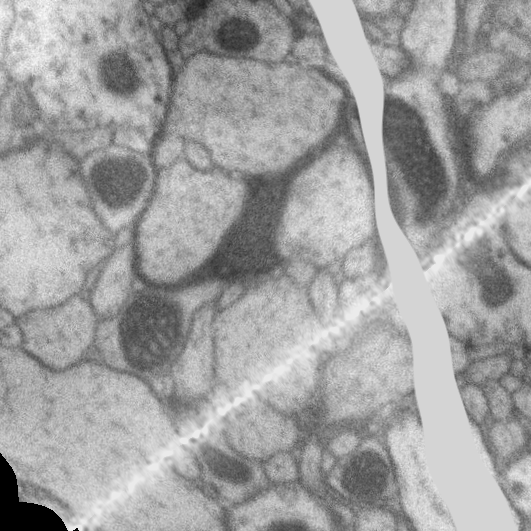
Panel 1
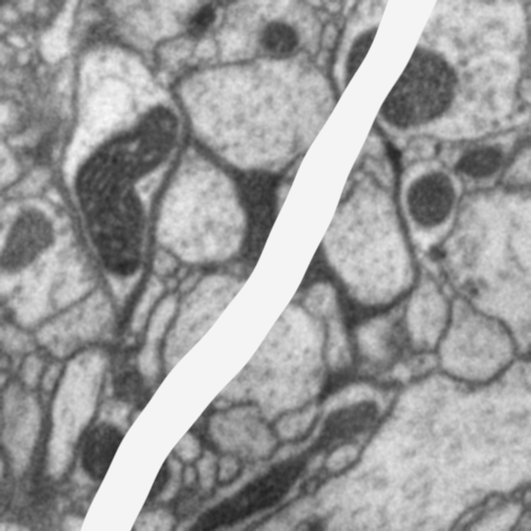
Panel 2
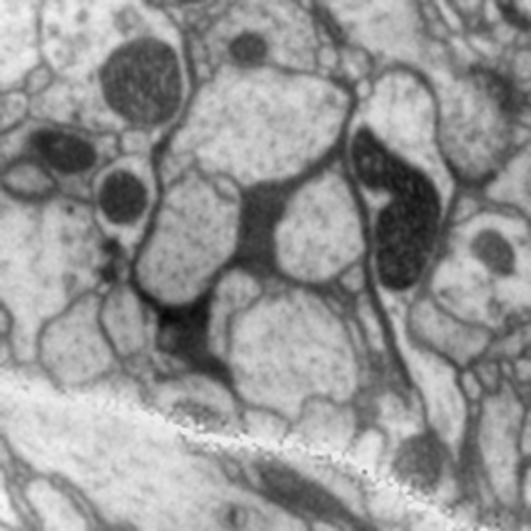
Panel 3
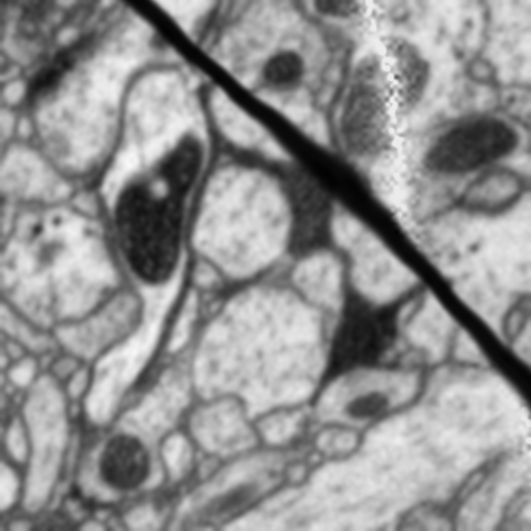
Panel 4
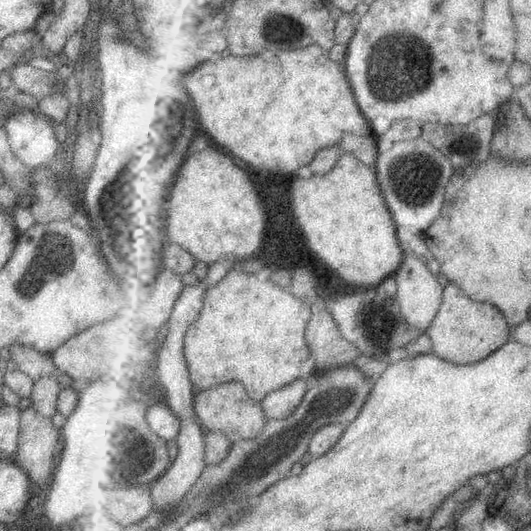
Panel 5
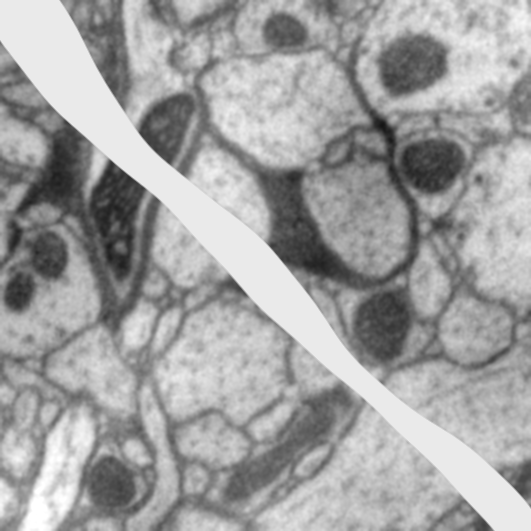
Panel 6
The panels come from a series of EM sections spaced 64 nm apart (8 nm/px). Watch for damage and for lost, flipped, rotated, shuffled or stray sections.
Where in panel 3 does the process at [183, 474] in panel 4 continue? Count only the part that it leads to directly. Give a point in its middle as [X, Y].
[367, 447]

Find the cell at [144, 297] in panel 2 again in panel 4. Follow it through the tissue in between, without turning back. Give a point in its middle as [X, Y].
[186, 324]

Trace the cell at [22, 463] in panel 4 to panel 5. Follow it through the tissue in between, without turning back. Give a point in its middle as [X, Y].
[7, 426]

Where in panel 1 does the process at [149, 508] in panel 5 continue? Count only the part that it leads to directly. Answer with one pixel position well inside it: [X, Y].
[372, 528]

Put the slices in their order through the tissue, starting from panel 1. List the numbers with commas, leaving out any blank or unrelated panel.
1, 6, 5, 2, 3, 4

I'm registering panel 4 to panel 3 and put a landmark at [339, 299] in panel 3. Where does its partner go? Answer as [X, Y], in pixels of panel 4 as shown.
[215, 293]

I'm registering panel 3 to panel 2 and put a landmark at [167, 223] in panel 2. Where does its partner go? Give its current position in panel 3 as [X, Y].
[357, 234]

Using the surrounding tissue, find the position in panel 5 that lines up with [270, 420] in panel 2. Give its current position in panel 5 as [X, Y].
[253, 400]

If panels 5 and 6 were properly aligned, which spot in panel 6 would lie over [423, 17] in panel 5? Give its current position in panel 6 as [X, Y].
[436, 13]

